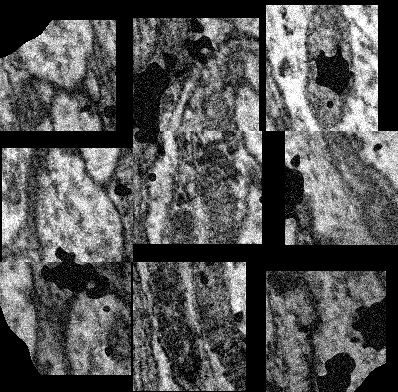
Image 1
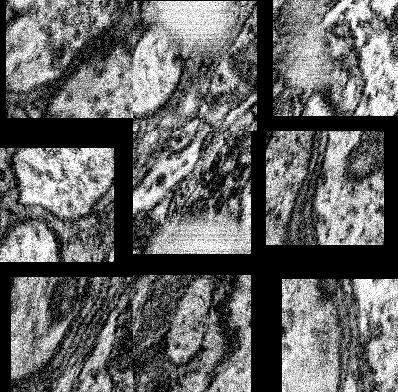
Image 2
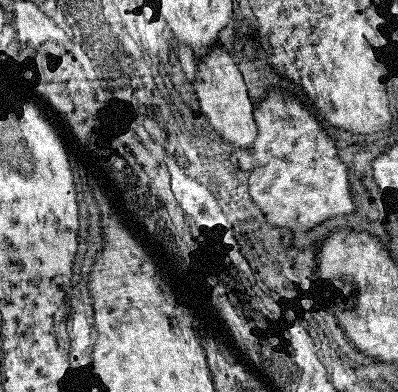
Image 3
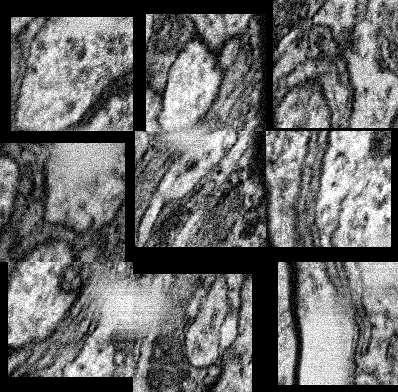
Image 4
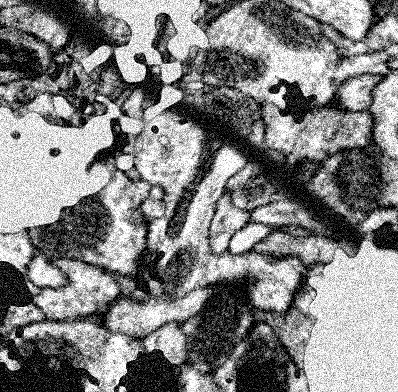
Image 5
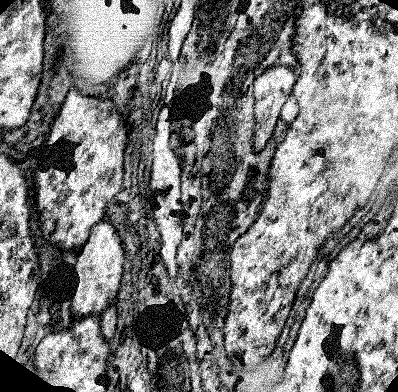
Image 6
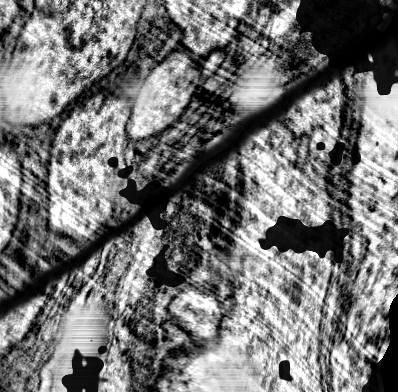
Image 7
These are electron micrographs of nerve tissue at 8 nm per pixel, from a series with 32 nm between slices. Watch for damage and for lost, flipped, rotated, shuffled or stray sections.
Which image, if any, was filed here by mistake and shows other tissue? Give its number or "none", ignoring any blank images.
5

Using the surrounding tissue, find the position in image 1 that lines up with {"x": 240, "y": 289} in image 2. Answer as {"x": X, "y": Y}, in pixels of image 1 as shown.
{"x": 314, "y": 215}

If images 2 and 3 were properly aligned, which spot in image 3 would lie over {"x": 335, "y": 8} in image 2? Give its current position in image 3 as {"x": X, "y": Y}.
{"x": 58, "y": 32}

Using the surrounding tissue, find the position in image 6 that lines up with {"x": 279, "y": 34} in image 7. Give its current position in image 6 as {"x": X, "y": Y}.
{"x": 143, "y": 378}

